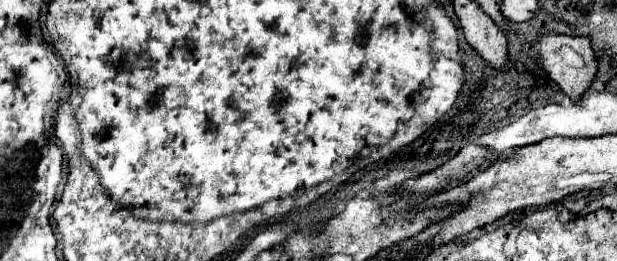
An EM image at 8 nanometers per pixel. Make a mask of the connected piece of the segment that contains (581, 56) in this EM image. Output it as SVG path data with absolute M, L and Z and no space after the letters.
M542 34L534 44L534 52L536 52L538 64L562 88L562 92L568 94L572 100L580 100L596 74L596 58L590 48L590 40L562 36L562 34Z

